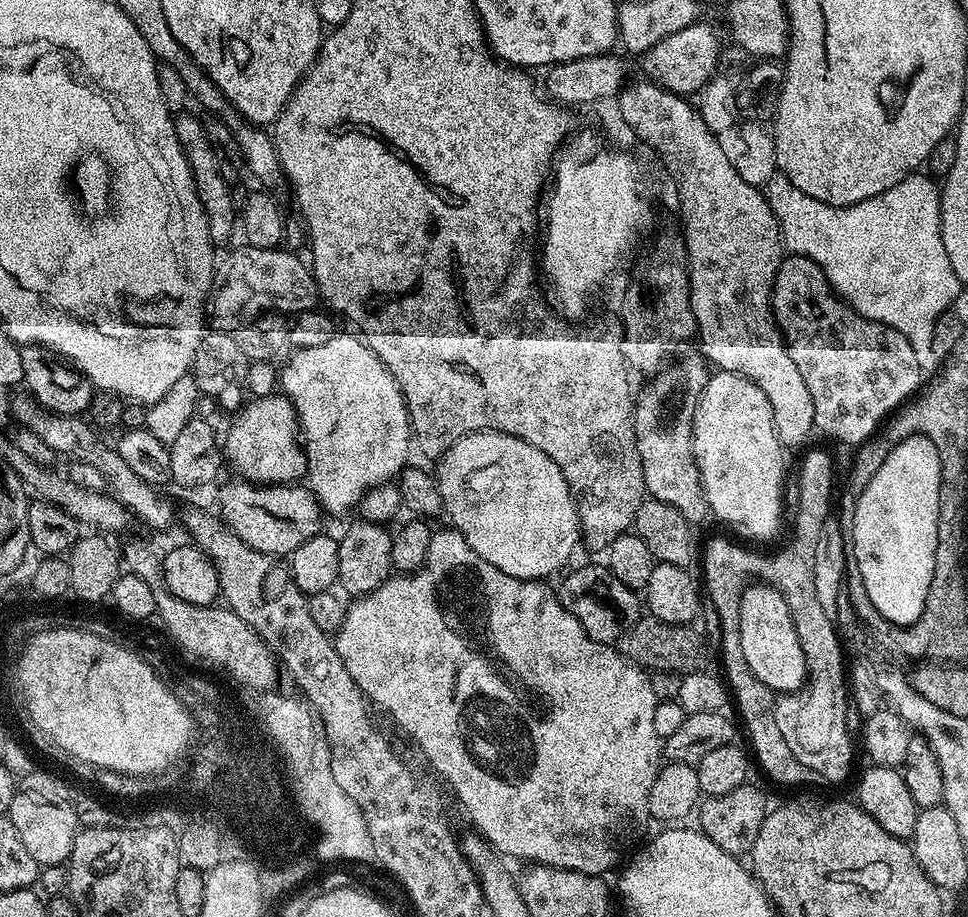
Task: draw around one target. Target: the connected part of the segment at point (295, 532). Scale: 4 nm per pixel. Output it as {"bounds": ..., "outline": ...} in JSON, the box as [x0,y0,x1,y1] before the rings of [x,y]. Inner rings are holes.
{"bounds":[218,478,322,558],"outline":[[[239,478],[233,479],[233,481],[228,483],[220,492],[218,498],[220,509],[218,512],[228,528],[234,534],[238,534],[238,538],[246,546],[253,547],[254,550],[275,558],[288,558],[291,557],[294,550],[298,550],[298,546],[302,546],[302,542],[314,538],[321,531],[320,516],[322,517],[322,509],[311,488],[301,486],[296,482],[261,486]]]}

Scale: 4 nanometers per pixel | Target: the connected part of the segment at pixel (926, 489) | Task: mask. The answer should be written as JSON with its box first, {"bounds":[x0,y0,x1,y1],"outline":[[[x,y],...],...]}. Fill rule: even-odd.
{"bounds":[850,436,938,624],"outline":[[[911,436],[902,442],[896,444],[894,450],[890,450],[877,463],[876,484],[868,487],[868,492],[862,493],[860,499],[860,524],[854,525],[854,542],[850,546],[850,556],[854,560],[860,556],[860,580],[866,588],[866,593],[870,596],[870,602],[874,602],[874,610],[878,610],[878,614],[882,614],[882,618],[886,618],[895,624],[913,624],[918,622],[920,617],[920,609],[926,606],[926,594],[928,593],[928,582],[936,569],[936,508],[937,508],[937,487],[938,487],[938,457],[936,455],[936,447],[934,442],[930,442],[927,436]]]}

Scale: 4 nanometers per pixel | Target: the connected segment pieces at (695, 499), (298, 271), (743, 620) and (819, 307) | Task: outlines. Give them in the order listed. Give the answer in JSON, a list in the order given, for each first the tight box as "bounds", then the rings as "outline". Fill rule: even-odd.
[{"bounds":[632,355,710,526],"outline":[[[699,355],[696,356],[669,363],[645,383],[648,385],[641,392],[639,389],[632,409],[632,421],[638,458],[642,462],[645,493],[651,499],[666,502],[666,506],[674,506],[682,518],[700,526],[704,519],[709,519],[710,513],[700,471],[696,469],[696,460],[692,457],[692,422],[710,368]]]},{"bounds":[204,244,320,333],"outline":[[[244,244],[235,247],[236,256],[232,256],[220,270],[212,296],[208,300],[208,313],[204,316],[205,325],[216,332],[233,333],[237,328],[255,321],[264,310],[278,310],[280,312],[315,311],[320,304],[320,295],[317,290],[316,280],[312,276],[309,265],[304,263],[294,254],[286,251],[286,248],[264,248]]]},{"bounds":[740,586,808,694],"outline":[[[749,586],[740,600],[740,637],[746,666],[758,682],[776,694],[796,692],[808,678],[806,658],[783,594],[774,587]]]},{"bounds":[772,254,922,446],"outline":[[[795,254],[785,255],[784,261],[778,266],[778,274],[774,278],[774,286],[772,287],[772,317],[775,318],[776,325],[778,325],[781,334],[784,336],[784,345],[788,347],[790,358],[794,358],[794,366],[798,366],[798,374],[802,374],[802,382],[806,382],[806,390],[810,390],[810,398],[814,398],[816,428],[819,431],[824,431],[830,439],[837,440],[840,444],[852,444],[851,446],[863,444],[864,441],[870,439],[876,433],[876,429],[901,404],[911,401],[921,391],[920,379],[922,379],[922,373],[918,366],[918,358],[914,358],[914,346],[910,346],[910,342],[906,342],[906,338],[902,338],[902,334],[898,334],[898,330],[887,328],[885,324],[879,324],[873,320],[867,320],[864,316],[859,316],[847,302],[836,295],[836,291],[828,285],[828,279],[824,271],[810,258]]]}]

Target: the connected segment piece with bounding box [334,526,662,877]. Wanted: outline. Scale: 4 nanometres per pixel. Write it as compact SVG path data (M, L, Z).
M444 526L441 532L440 529L433 531L430 554L426 554L426 562L417 572L392 574L373 592L353 599L353 604L347 605L342 626L334 634L334 643L346 670L350 670L350 678L354 678L356 685L377 709L380 707L420 747L421 754L433 768L429 769L449 789L452 787L456 791L461 806L468 811L476 827L473 829L501 857L513 856L516 860L528 860L524 862L532 864L603 877L604 872L625 859L626 853L637 843L635 840L639 838L644 823L650 820L650 786L662 767L662 741L654 731L654 710L658 701L651 689L649 673L625 660L613 645L588 637L578 618L560 605L559 595L553 589L551 592L546 585L539 580L519 580L510 574L502 574L502 570L490 566L490 562L478 558L460 532L451 526Z

